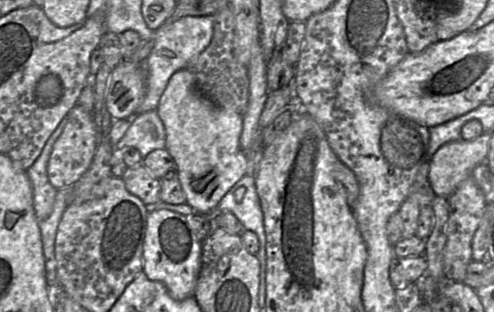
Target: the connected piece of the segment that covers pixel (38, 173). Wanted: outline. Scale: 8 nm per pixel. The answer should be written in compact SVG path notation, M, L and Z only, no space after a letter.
M65 117L49 137L38 159L26 170L33 190L34 212L39 221L45 220L53 210L58 190L48 180L47 164L53 145L62 133L66 123Z

